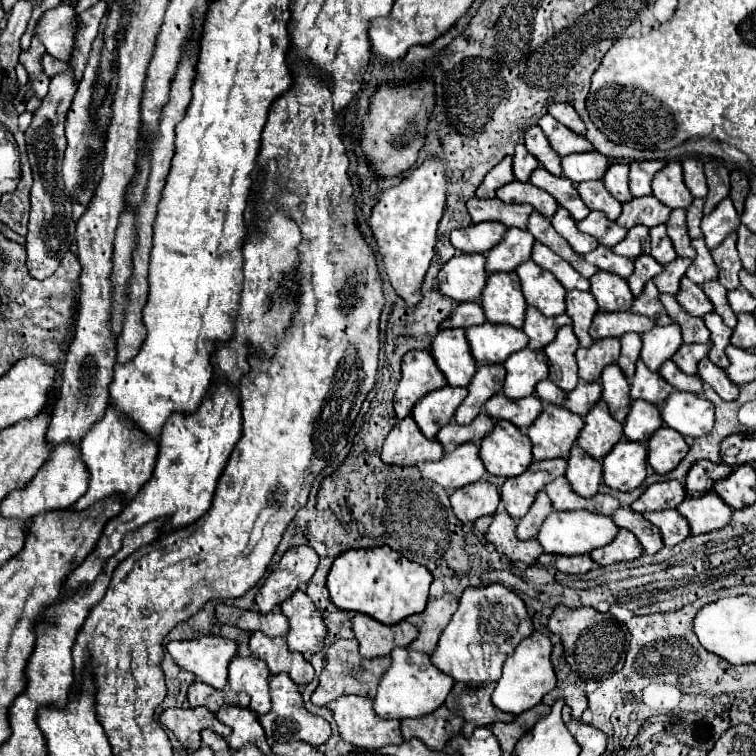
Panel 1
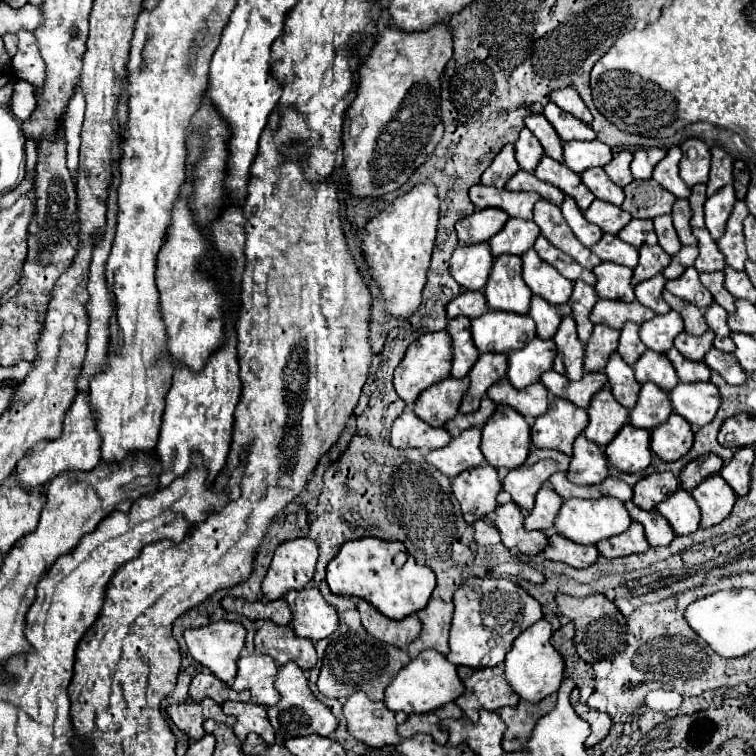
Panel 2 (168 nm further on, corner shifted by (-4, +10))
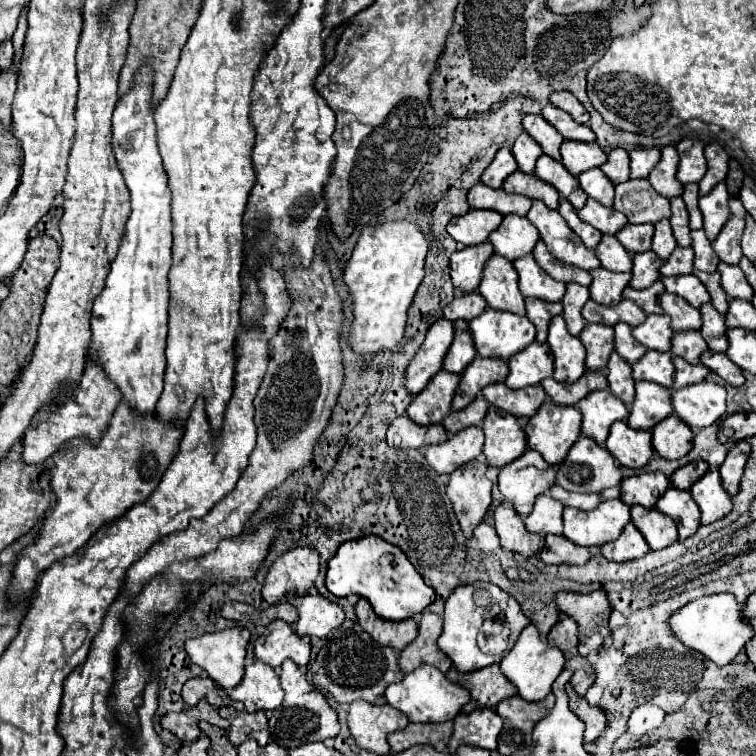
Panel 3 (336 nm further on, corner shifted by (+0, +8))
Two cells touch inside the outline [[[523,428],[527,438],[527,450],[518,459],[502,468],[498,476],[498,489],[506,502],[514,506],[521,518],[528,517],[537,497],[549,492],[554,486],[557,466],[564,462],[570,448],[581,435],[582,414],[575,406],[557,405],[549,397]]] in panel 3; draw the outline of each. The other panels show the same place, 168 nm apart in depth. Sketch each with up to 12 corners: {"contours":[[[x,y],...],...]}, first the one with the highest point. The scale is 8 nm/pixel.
{"contours":[[[549,397],[523,428],[527,448],[564,462],[582,414]],[[527,448],[497,485],[525,518],[554,486],[557,466]]]}

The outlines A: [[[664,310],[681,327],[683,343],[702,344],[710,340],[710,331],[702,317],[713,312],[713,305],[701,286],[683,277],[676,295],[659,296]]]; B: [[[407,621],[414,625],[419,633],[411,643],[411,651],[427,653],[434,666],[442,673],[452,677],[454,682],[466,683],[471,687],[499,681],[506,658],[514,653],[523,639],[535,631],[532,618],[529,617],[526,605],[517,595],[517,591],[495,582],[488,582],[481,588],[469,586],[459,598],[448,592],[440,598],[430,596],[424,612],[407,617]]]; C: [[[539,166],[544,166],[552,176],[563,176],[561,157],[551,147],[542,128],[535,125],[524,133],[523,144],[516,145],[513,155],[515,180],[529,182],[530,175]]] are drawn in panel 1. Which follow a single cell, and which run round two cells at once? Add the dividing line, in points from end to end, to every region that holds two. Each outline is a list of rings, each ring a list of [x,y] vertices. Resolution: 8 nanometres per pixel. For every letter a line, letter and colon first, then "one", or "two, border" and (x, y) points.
A: two, border (672, 296), (689, 314), (700, 318)
B: two, border (459, 598), (451, 619), (441, 632), (435, 649), (429, 655)
C: two, border (522, 144), (531, 154), (540, 165)

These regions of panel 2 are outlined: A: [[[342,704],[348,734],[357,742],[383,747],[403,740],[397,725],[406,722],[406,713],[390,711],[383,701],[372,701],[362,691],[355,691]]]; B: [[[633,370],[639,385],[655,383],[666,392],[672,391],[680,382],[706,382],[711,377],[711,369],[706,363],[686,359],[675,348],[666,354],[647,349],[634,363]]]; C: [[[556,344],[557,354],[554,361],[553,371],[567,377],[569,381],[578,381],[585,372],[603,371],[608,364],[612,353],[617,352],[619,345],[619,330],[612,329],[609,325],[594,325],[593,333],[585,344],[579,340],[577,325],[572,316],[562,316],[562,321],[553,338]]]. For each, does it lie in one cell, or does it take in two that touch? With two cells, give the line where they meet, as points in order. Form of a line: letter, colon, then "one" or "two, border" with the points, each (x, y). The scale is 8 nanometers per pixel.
A: one
B: two, border (666, 354), (665, 356), (673, 366), (677, 378), (681, 381)
C: two, border (584, 344), (582, 367), (585, 371)

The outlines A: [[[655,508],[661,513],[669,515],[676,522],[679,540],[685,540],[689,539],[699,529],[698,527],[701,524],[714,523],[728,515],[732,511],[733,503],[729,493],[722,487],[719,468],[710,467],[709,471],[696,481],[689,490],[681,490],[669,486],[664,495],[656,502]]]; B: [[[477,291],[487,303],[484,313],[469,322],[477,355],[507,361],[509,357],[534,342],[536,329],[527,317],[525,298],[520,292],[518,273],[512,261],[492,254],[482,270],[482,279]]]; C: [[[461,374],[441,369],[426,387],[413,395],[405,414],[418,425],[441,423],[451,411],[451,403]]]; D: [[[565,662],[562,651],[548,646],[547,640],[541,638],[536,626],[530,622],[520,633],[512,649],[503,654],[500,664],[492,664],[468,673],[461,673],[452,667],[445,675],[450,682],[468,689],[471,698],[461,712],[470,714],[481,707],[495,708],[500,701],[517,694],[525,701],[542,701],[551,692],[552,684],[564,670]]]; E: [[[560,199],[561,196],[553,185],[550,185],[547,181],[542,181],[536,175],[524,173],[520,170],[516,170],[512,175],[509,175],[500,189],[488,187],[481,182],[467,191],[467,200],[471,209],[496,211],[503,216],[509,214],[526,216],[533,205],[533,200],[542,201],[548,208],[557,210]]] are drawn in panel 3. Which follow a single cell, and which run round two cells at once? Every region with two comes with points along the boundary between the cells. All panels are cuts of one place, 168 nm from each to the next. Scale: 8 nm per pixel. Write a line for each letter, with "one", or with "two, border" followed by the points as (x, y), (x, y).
A: two, border (689, 490), (700, 511), (701, 523)
B: two, border (487, 308), (506, 310), (526, 316)
C: one
D: two, border (499, 664), (499, 669), (514, 685), (517, 693)
E: two, border (501, 188), (507, 192), (523, 194), (533, 199)

